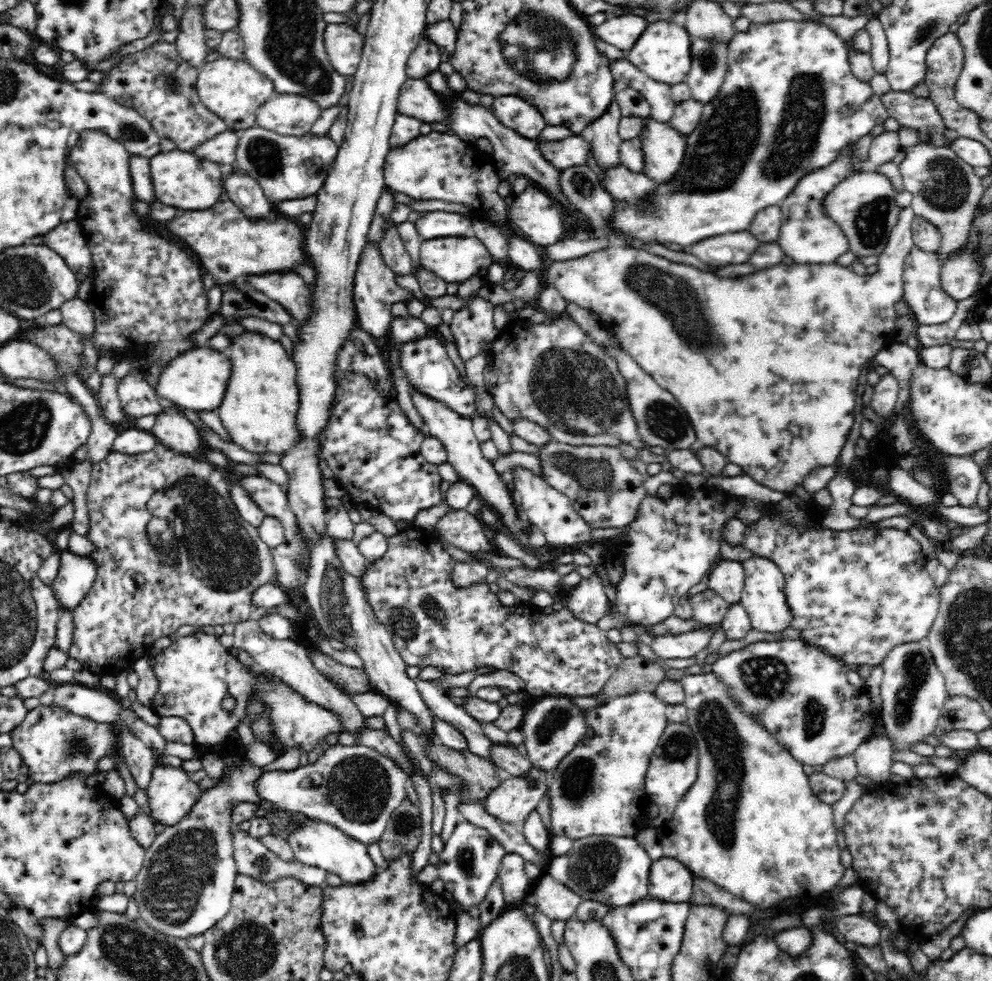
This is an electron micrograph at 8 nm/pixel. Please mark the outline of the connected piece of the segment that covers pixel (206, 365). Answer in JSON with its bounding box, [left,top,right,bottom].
[152,346,232,411]

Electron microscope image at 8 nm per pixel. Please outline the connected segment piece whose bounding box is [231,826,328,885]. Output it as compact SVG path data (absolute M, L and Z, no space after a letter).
M232 829L233 859L238 872L250 877L271 881L276 877L294 875L308 885L324 885L328 873L321 868L302 862L284 862L270 852L265 840L256 840L247 832Z

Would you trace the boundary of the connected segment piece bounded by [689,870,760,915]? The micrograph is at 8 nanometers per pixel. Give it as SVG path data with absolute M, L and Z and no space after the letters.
M690 870L693 880L693 893L691 894L689 903L698 903L703 905L720 905L730 910L734 915L741 914L741 912L752 912L760 910L757 906L752 906L739 898L730 894L721 886L710 882L707 878L696 875L694 871Z

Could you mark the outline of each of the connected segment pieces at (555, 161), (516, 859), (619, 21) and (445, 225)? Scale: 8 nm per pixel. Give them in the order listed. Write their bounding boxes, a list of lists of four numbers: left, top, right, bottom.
[[539,135,593,171],[499,853,533,907],[593,15,648,51],[415,212,474,240]]

